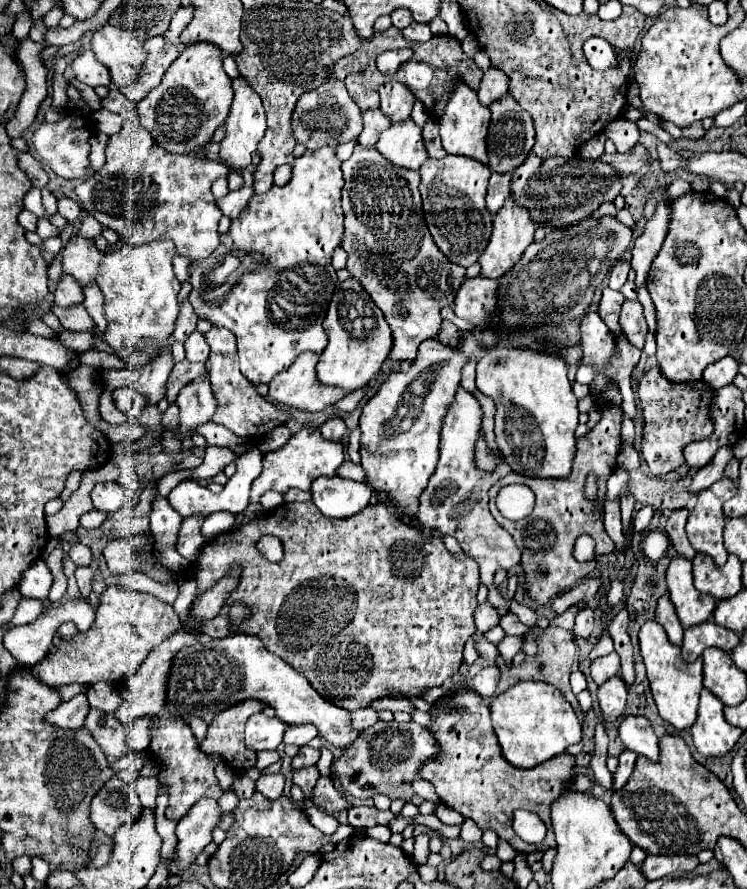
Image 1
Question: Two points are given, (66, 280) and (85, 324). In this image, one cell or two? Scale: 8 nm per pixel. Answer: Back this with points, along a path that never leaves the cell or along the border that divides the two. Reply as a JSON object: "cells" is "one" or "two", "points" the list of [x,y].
{"cells":"two","points":[[55,304],[60,305],[61,307],[70,307],[71,305],[83,302]]}

